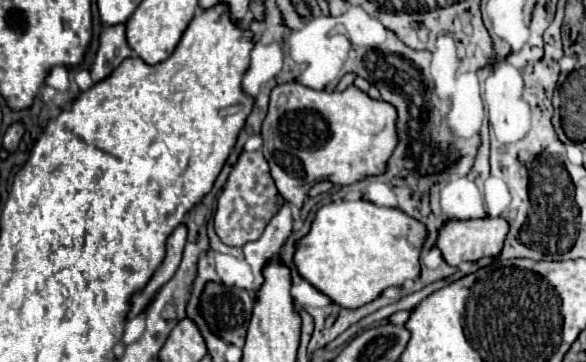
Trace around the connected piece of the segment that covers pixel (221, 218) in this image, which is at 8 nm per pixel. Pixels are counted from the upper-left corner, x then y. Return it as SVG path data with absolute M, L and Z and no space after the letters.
M244 151L240 159L236 161L218 197L218 207L214 215L214 231L222 243L232 245L232 247L244 247L246 243L260 239L268 221L278 213L282 205L284 205L284 199L282 195L278 195L278 189L274 187L274 181L270 179L270 169L262 151L252 151L252 153Z

